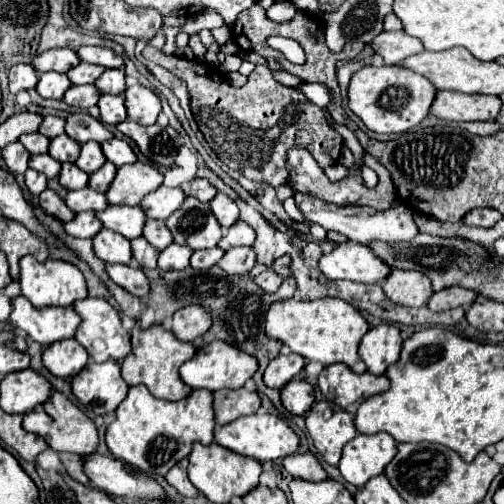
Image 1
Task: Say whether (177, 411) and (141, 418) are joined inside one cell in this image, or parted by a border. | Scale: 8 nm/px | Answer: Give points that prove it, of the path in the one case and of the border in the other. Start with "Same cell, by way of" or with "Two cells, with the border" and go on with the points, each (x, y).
Same cell, by way of (159, 416)

